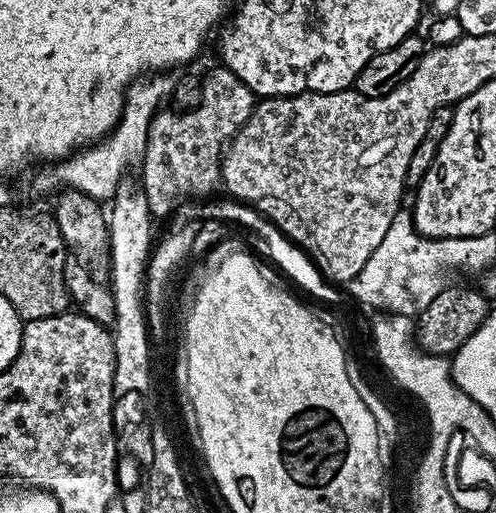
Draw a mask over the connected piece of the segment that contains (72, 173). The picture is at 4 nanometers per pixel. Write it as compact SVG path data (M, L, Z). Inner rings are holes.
M150 72L134 78L133 82L125 90L125 106L121 110L121 118L117 125L113 127L111 133L104 137L97 146L90 145L66 159L56 161L52 169L40 165L41 167L31 178L29 182L29 194L33 198L39 198L47 194L54 195L63 189L72 188L74 190L82 190L89 198L98 200L112 199L117 193L118 187L122 185L121 177L125 174L125 169L128 168L129 162L136 163L138 159L145 153L145 145L147 144L147 132L149 131L149 122L153 119L155 111L162 107L162 104L170 99L177 86L179 74L175 72Z

